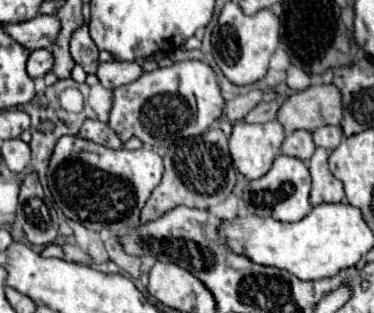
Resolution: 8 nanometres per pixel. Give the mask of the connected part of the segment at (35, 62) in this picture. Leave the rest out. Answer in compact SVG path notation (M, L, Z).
M37 49L31 51L29 61L27 61L27 73L29 77L37 79L37 77L45 77L53 67L53 55L47 49Z

